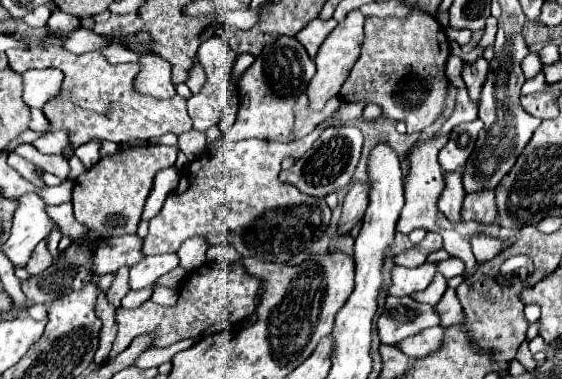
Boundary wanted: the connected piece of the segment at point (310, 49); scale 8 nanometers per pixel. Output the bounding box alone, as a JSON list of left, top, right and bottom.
[296,18,336,58]

